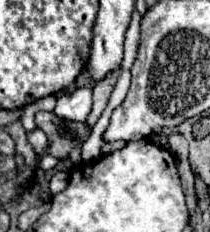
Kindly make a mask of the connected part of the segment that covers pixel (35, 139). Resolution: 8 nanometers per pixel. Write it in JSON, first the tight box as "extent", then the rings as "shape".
{"extent":[28,128,48,154],"shape":[[[36,128],[36,132],[34,132],[34,134],[28,134],[28,140],[30,140],[30,144],[34,146],[36,154],[44,152],[44,148],[46,148],[46,144],[48,144],[48,140],[46,140],[46,134],[44,134],[42,130],[38,130],[38,128]]]}

